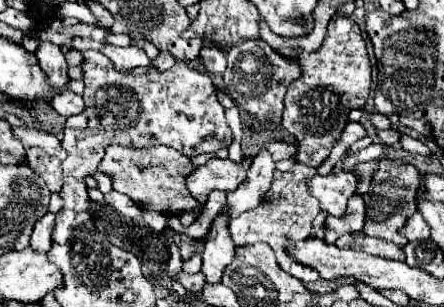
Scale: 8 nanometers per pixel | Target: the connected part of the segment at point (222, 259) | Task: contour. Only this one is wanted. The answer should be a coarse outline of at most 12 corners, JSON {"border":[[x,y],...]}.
{"border":[[227,216],[215,220],[203,250],[207,284],[219,284],[235,256]]}

